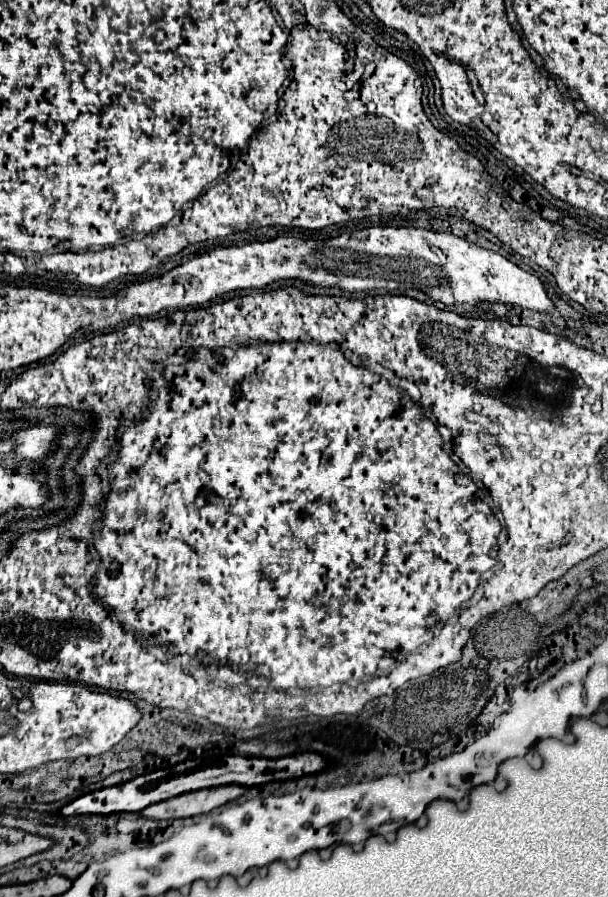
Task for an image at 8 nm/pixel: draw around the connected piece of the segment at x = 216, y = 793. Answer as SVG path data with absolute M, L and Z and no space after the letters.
M239 784L201 788L201 790L185 792L185 794L179 794L175 798L151 804L141 814L145 818L153 818L153 820L197 816L197 814L205 814L205 812L209 812L213 808L219 808L219 806L223 806L223 804L239 798L247 790L249 790L247 786L239 786Z

